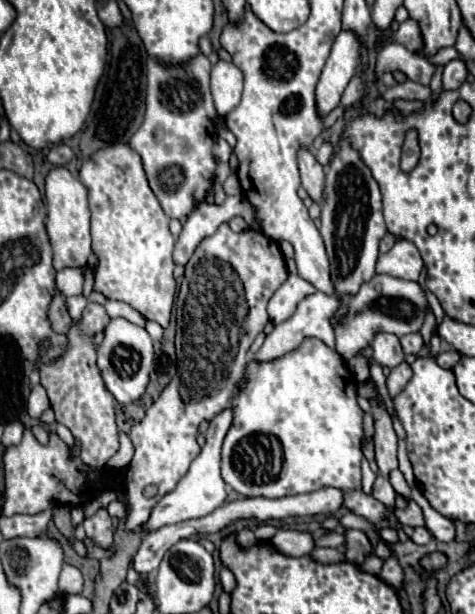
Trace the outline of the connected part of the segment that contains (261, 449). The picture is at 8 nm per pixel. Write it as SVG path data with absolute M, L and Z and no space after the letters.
M305 338L299 348L283 354L281 358L269 362L249 360L243 378L237 382L231 408L233 422L223 442L221 474L235 492L247 498L283 498L333 486L343 490L347 496L361 496L361 500L345 500L345 510L365 518L375 526L375 530L397 530L399 524L391 510L361 488L363 410L357 404L357 382L335 348L325 346L317 338Z

